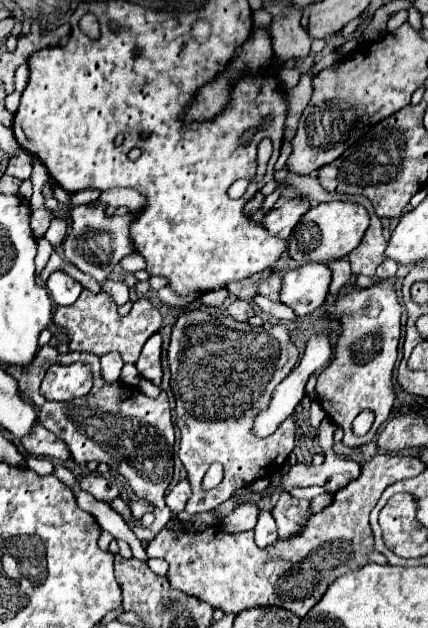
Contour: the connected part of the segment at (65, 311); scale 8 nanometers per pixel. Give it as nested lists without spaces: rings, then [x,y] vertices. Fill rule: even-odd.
[[[83,289],[81,297],[69,305],[69,307],[57,307],[53,311],[53,325],[63,327],[71,331],[71,345],[69,351],[87,351],[95,355],[105,355],[109,351],[121,353],[125,363],[137,363],[139,353],[145,345],[145,341],[161,329],[161,313],[157,307],[153,307],[147,299],[139,299],[139,303],[133,303],[133,309],[129,315],[121,317],[117,313],[117,305],[107,293],[93,295],[91,291]]]

